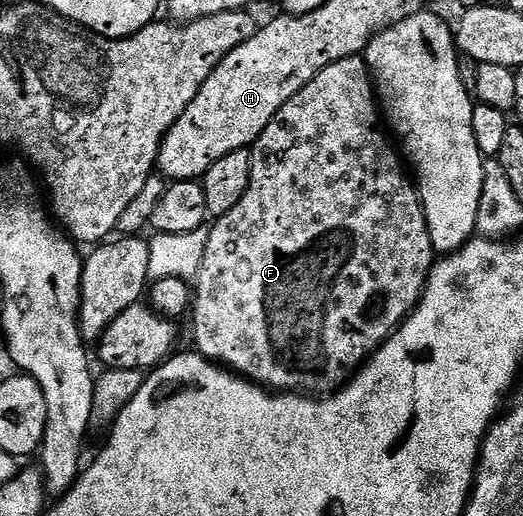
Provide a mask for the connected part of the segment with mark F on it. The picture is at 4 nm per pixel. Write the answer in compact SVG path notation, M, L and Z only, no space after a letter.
M362 56L346 57L337 63L329 63L329 67L322 69L308 85L301 87L301 91L297 91L297 95L293 95L293 99L289 99L289 103L285 103L277 115L273 115L269 127L265 127L263 134L250 146L249 187L245 195L241 195L241 203L237 203L237 207L233 207L233 211L224 217L218 218L214 222L215 226L210 226L199 274L193 278L193 312L190 317L195 324L194 348L208 361L216 362L271 391L342 389L363 362L396 333L403 320L419 304L427 274L437 254L431 247L416 182L409 176L401 160L400 150L393 144L392 138L379 130L379 121L381 125L381 106L366 60Z

